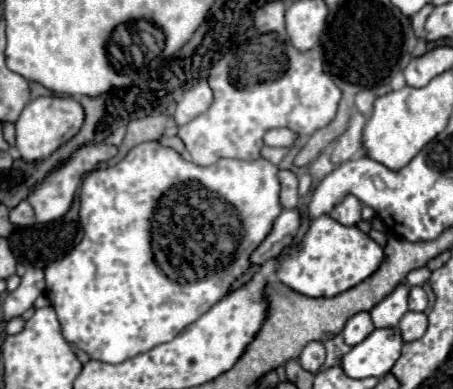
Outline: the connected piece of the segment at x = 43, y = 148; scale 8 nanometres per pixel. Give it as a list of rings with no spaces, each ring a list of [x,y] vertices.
[[[50,95],[32,99],[16,121],[16,149],[26,161],[42,161],[68,139],[72,139],[84,123],[82,105],[68,95]]]

